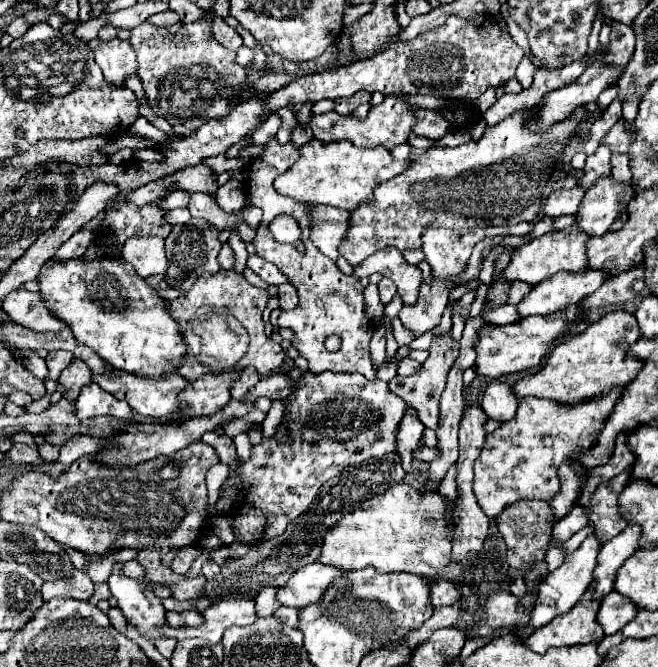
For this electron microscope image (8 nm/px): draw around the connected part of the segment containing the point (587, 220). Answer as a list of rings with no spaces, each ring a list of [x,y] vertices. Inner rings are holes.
[[[600,177],[586,193],[576,213],[576,225],[588,237],[604,235],[612,221],[620,215],[620,201],[626,185],[618,185],[612,177]]]

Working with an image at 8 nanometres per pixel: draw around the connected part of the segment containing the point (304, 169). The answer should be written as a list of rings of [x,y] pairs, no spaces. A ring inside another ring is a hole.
[[[312,139],[300,147],[298,161],[274,181],[274,189],[280,195],[288,195],[300,203],[312,205],[332,205],[346,211],[352,211],[360,203],[372,199],[372,191],[380,181],[392,179],[398,171],[404,171],[410,161],[396,161],[386,147],[376,149],[360,149],[350,141],[338,141],[330,145],[322,145]]]

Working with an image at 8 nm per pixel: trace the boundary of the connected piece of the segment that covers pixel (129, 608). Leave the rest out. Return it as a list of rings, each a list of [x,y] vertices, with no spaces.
[[[114,563],[114,569],[108,577],[112,597],[118,601],[128,623],[142,631],[150,641],[160,639],[160,629],[166,625],[162,601],[146,587],[140,579],[130,579],[122,573],[124,563]]]

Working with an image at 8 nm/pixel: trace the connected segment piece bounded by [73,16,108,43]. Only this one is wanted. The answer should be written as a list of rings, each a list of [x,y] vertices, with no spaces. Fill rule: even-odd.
[[[105,17],[99,19],[89,20],[88,22],[80,24],[74,31],[74,35],[81,41],[88,43],[92,39],[98,36],[100,29],[108,24],[105,21]]]

